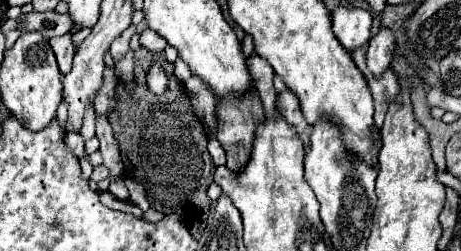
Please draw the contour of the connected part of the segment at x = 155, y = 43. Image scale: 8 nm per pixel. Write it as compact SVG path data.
M146 28L146 30L140 34L140 44L142 44L144 48L148 48L150 52L162 52L162 50L168 46L168 42L166 42L160 34L156 34L154 30L150 30L150 28Z

